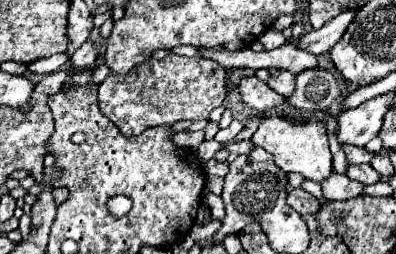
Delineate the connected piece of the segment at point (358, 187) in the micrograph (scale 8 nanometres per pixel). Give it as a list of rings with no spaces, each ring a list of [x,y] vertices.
[[[332,173],[322,183],[322,195],[326,201],[346,201],[362,195],[362,189],[364,185],[360,181],[352,181],[346,175],[338,175],[338,173]]]

